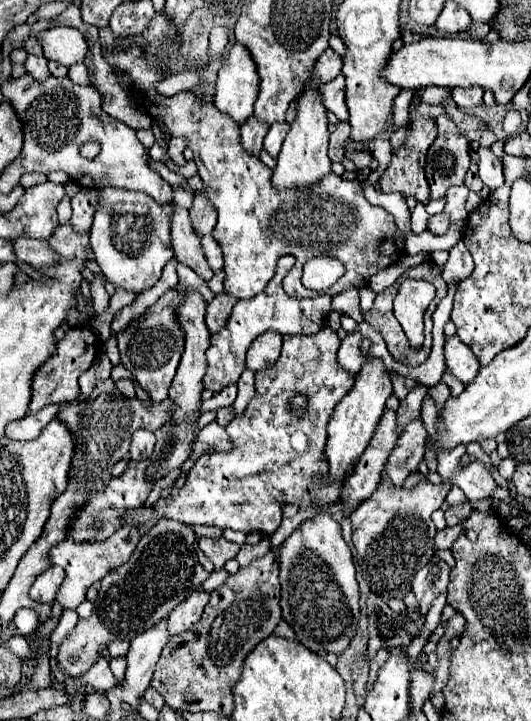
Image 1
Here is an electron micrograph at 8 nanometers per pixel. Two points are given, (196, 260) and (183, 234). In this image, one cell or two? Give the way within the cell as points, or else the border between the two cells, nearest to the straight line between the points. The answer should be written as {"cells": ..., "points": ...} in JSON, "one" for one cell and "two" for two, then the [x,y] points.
{"cells":"one","points":[[190,247]]}

